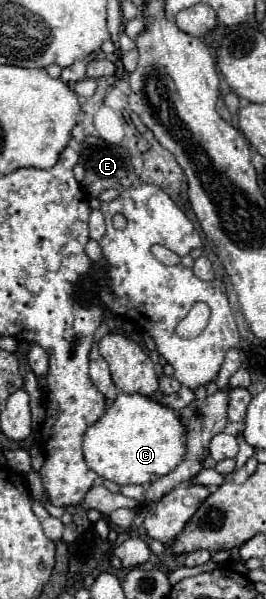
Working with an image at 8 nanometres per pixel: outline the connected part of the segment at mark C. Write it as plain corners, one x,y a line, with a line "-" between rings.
120,393
104,417
84,435
84,459
92,471
118,485
152,483
186,457
186,427
178,413
140,393

